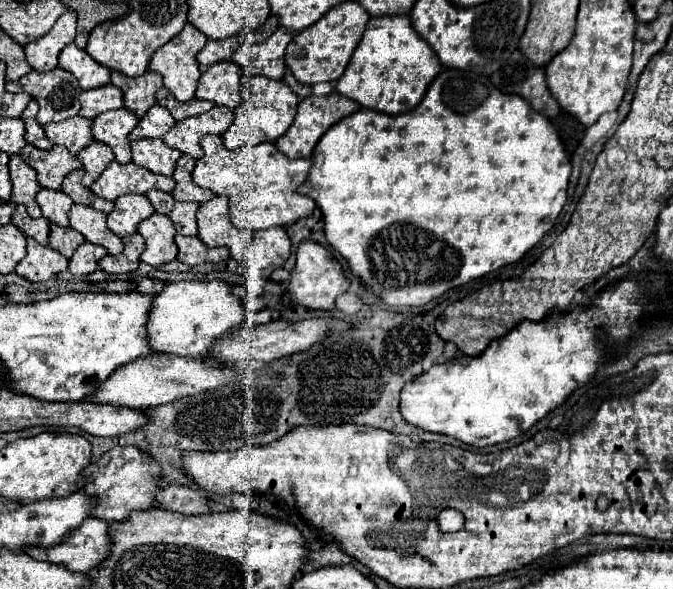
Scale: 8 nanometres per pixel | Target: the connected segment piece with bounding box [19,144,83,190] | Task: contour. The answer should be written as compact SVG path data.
M27 144L25 148L21 148L19 152L25 162L29 162L29 166L33 166L37 170L37 178L39 184L43 188L61 188L65 174L83 168L81 160L73 154L69 154L69 150L65 146L53 146L51 150L41 150L35 148L31 144Z

